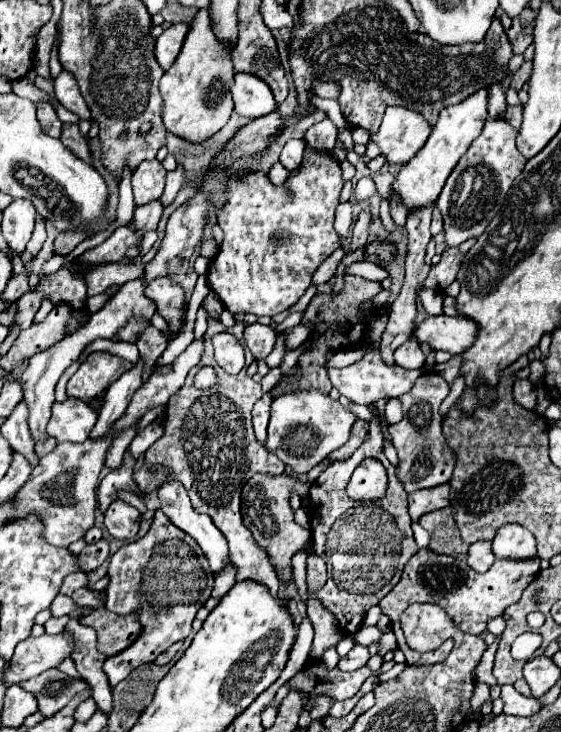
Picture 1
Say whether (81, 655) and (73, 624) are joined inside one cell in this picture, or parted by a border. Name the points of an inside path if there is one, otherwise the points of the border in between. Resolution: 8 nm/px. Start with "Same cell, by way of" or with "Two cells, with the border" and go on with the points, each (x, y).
Same cell, by way of (84, 640)

